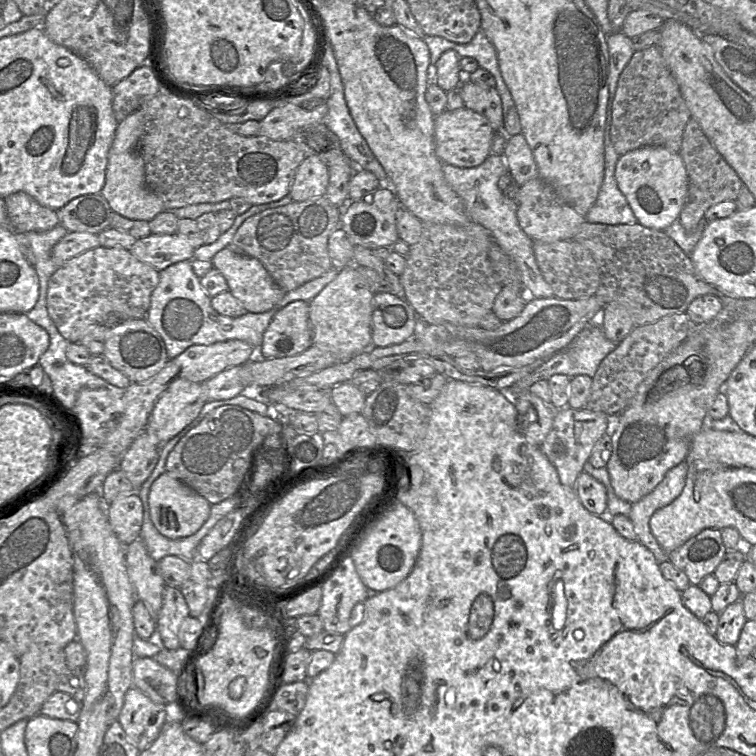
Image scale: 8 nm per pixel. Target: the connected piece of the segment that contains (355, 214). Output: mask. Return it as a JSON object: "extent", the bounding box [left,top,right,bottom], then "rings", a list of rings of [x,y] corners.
{"extent":[339,187,401,250],"rings":[[[379,187],[363,199],[350,201],[339,208],[341,210],[340,226],[353,245],[360,245],[371,250],[379,247],[392,248],[399,240],[397,214],[401,207],[394,192]]]}

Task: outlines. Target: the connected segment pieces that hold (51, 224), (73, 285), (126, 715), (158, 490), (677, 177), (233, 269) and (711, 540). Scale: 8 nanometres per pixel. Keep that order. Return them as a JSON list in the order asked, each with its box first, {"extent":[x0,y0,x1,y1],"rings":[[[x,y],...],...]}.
[{"extent":[4,192,60,233],"rings":[[[25,192],[12,193],[4,201],[16,233],[46,232],[60,224],[57,211],[41,205]]]},{"extent":[47,246,159,343],"rings":[[[98,246],[71,258],[51,276],[47,293],[48,314],[68,342],[78,343],[89,326],[103,324],[109,316],[116,316],[121,321],[144,319],[159,276],[159,271],[137,259],[129,250]]]},{"extent":[118,686,167,751],"rings":[[[132,686],[124,696],[118,715],[129,742],[139,751],[148,748],[167,720],[166,704],[154,703],[145,693]]]},{"extent":[148,472,212,539],"rings":[[[167,472],[162,473],[152,484],[148,501],[153,524],[169,539],[195,534],[209,518],[212,506],[206,498]]]},{"extent":[615,146,688,230],"rings":[[[643,146],[631,150],[619,157],[615,178],[639,224],[665,230],[679,219],[688,193],[687,172],[679,152],[663,146]]]},{"extent":[211,248,286,313],"rings":[[[224,248],[211,261],[213,268],[225,277],[229,287],[228,291],[241,302],[249,313],[267,312],[286,294],[256,258],[236,254],[228,248]]]},{"extent":[667,529,727,585],"rings":[[[704,529],[686,541],[682,546],[670,552],[667,555],[667,560],[686,574],[690,584],[698,585],[704,577],[713,574],[726,551],[727,549],[723,544],[720,530]]]}]

